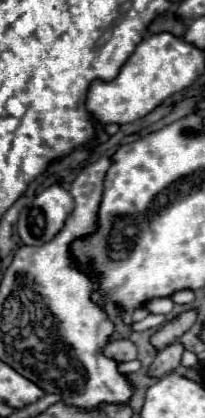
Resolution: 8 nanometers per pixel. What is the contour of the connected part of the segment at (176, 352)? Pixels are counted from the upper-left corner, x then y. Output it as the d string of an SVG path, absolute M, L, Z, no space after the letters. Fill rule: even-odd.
M174 342L174 344L166 346L164 350L160 350L160 352L156 354L156 360L154 360L154 364L152 364L154 370L150 368L150 374L152 374L154 378L162 378L162 376L174 372L174 370L182 364L182 354L184 354L182 342Z

